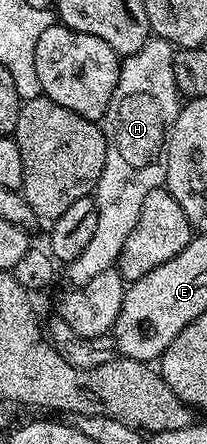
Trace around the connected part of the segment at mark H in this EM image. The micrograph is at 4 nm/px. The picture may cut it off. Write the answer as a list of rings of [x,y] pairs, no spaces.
[[[149,37],[133,54],[121,59],[118,83],[106,115],[100,119],[102,135],[106,137],[104,172],[95,186],[96,232],[88,240],[84,252],[66,267],[71,287],[83,286],[105,270],[117,267],[124,240],[140,220],[140,208],[148,192],[159,189],[166,180],[166,138],[180,109],[180,95],[174,75],[175,47],[162,38]]]

